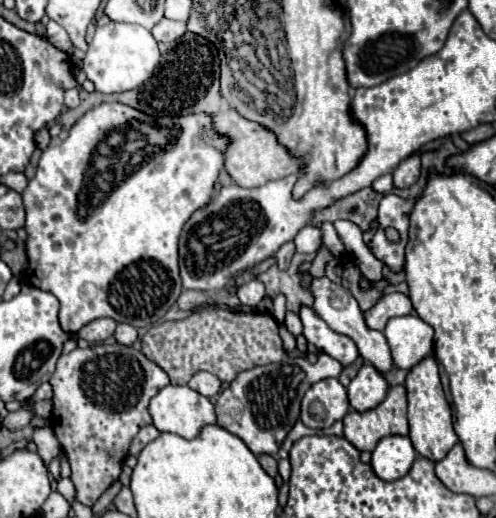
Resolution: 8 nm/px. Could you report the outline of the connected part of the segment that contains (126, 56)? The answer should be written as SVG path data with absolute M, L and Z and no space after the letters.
M110 21L96 29L82 65L84 65L86 77L96 85L98 91L120 93L120 91L136 89L140 83L150 79L158 67L158 61L160 61L158 43L148 29L140 25Z

